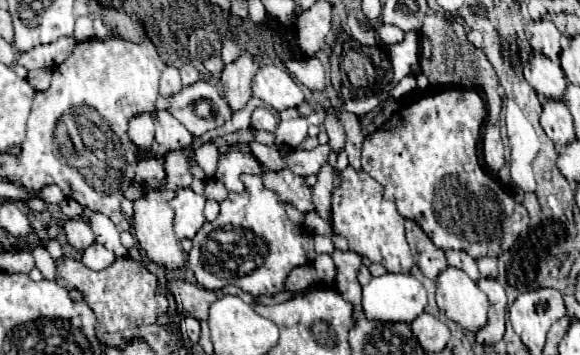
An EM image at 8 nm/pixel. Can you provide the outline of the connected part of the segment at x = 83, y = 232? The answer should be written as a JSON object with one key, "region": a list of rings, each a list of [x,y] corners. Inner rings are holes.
{"region":[[[69,219],[65,225],[65,235],[67,235],[67,241],[77,249],[77,251],[83,251],[87,249],[93,241],[95,241],[95,235],[91,231],[91,225],[85,221],[85,219]]]}

